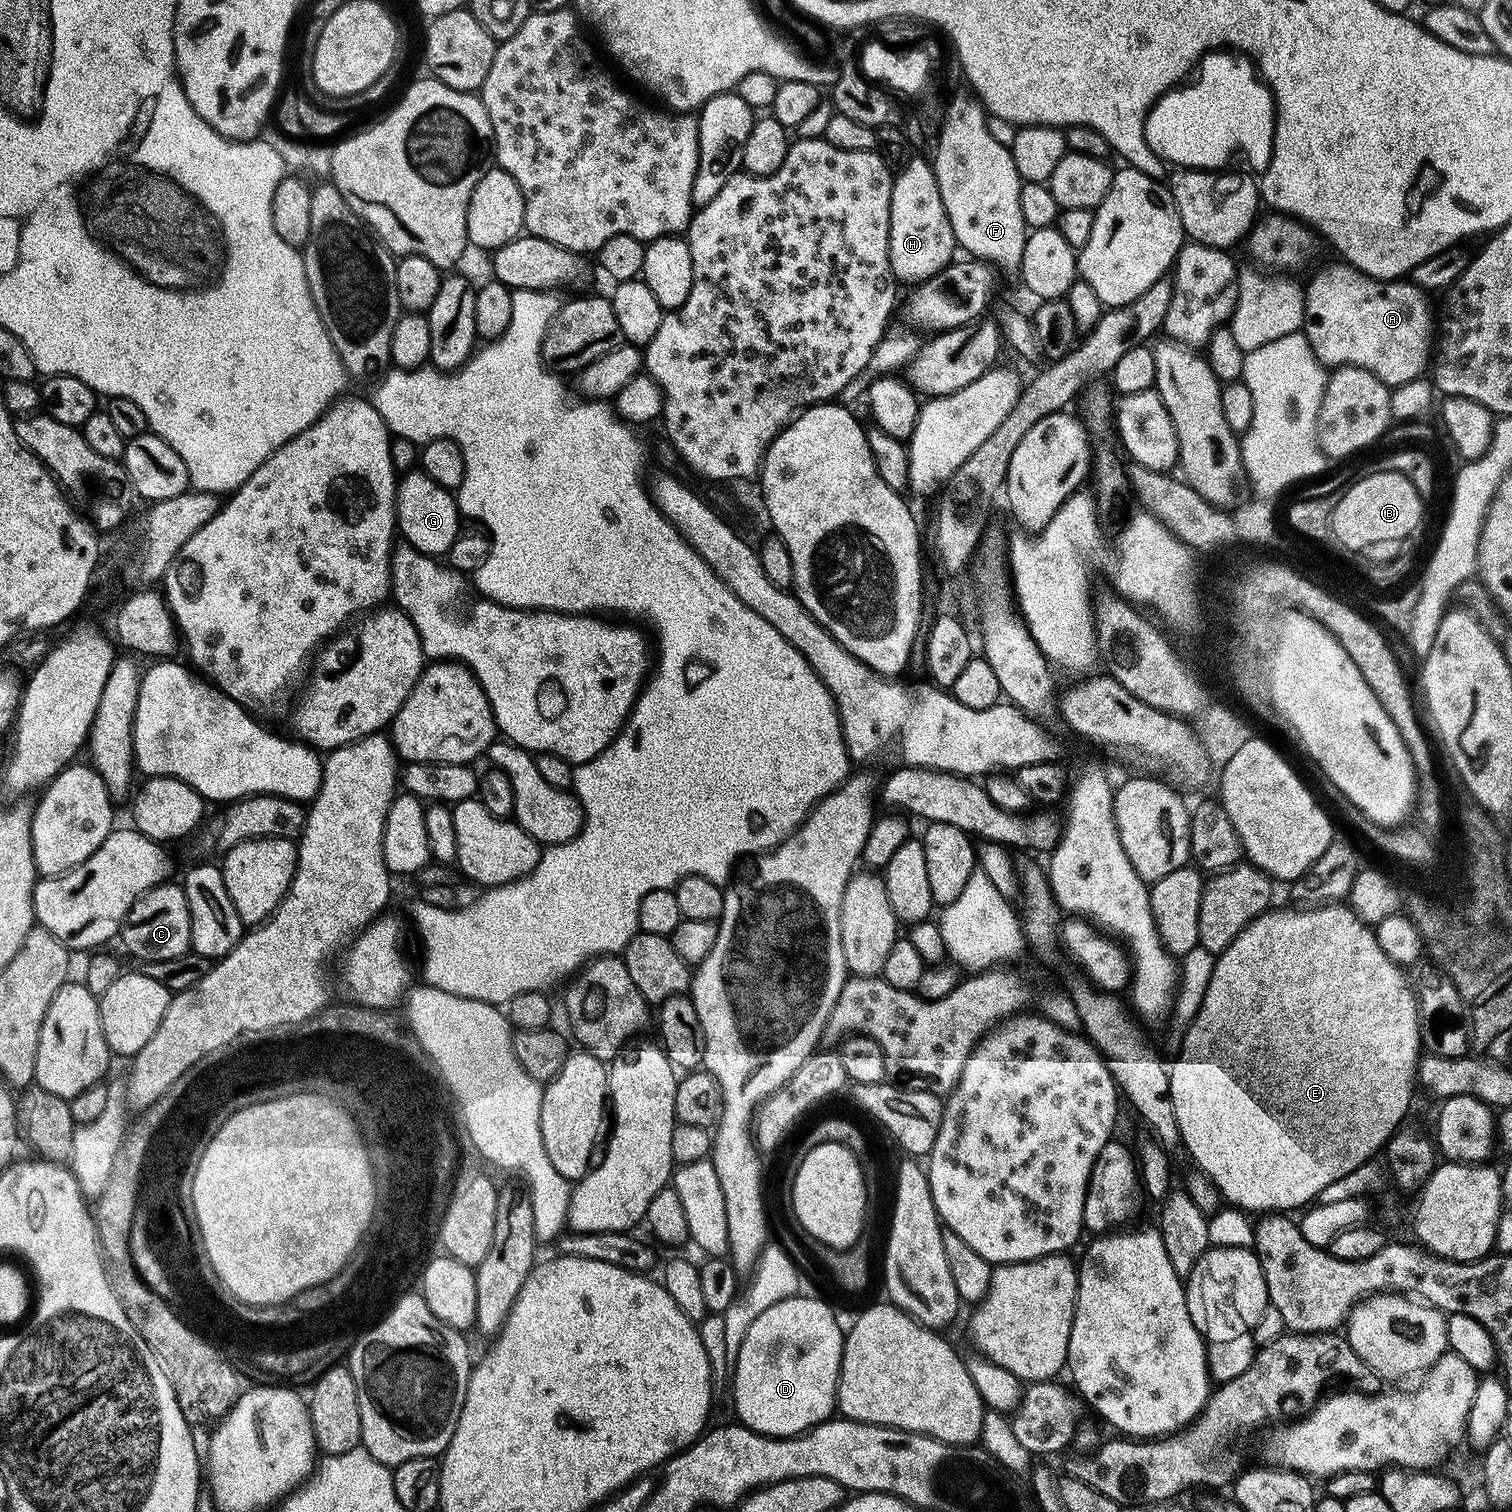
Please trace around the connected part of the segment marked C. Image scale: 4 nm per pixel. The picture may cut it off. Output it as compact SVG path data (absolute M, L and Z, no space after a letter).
M165 882L144 892L128 911L128 916L118 933L124 939L125 948L140 962L165 962L166 958L178 958L192 947L192 923L188 899L179 883Z

